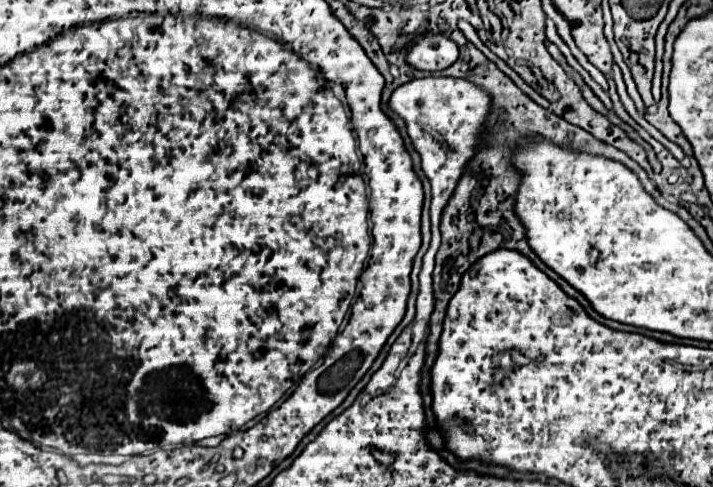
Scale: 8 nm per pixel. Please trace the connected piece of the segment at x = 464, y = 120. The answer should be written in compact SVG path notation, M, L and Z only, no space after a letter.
M423 77L413 79L397 87L389 99L389 107L405 121L407 133L413 141L415 151L421 155L421 167L427 179L431 181L431 242L429 251L423 257L419 274L419 293L416 299L416 314L412 324L420 319L429 320L434 309L432 274L435 267L435 256L441 245L440 221L441 211L447 205L465 163L473 157L475 147L479 145L477 133L481 131L485 117L491 109L491 97L485 95L479 87L473 87L467 79L455 77Z

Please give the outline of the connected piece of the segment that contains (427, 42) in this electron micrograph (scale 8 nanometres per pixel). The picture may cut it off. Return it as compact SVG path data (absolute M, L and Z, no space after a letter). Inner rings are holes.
M445 35L425 37L407 53L407 61L421 71L443 71L455 63L459 55L457 45Z

